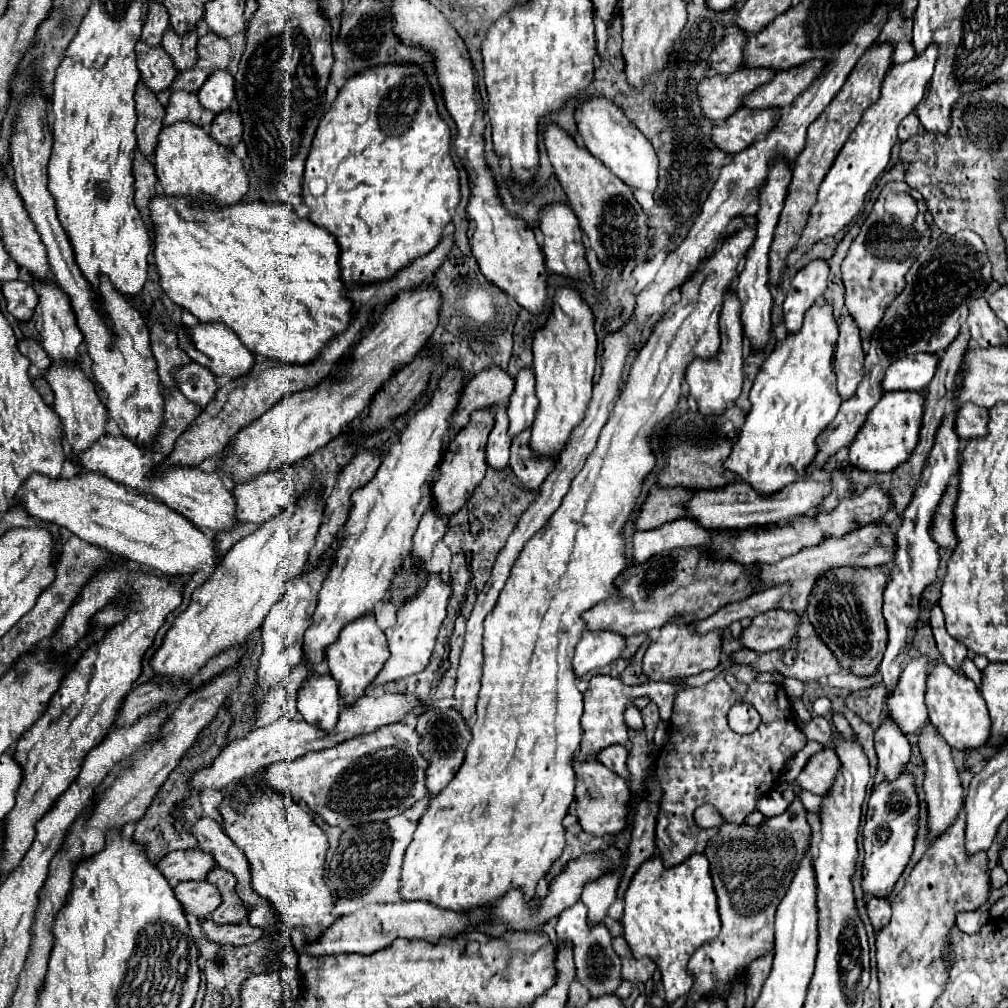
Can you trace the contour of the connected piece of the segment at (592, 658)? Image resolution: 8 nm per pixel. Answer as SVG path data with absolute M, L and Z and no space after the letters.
M584 632L574 658L574 674L576 678L582 678L590 670L604 668L612 664L624 650L624 636L614 634L614 632Z

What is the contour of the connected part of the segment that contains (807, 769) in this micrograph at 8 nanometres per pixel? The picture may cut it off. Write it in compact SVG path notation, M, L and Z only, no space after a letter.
M824 746L824 750L816 752L806 762L800 776L796 778L796 786L802 790L808 790L808 792L814 792L818 796L824 796L826 790L832 786L838 770L840 770L840 760L838 760L834 748Z

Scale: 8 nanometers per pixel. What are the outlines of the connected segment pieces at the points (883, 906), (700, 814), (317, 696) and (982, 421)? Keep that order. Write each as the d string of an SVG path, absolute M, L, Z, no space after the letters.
M868 898L866 908L868 908L868 918L876 932L890 922L890 900L888 898Z
M700 806L696 808L696 814L694 814L696 822L698 824L710 824L710 826L718 826L722 822L718 810L714 806Z
M312 674L312 678L306 678L296 698L298 712L308 724L328 732L336 726L340 714L340 700L336 680L330 674Z
M964 404L960 406L960 414L956 414L956 434L962 440L978 438L986 434L988 424L988 410L980 408L976 404Z

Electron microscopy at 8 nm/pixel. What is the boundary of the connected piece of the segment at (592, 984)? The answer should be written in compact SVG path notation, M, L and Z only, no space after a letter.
M576 902L568 910L562 910L556 920L556 934L560 942L572 942L574 944L574 962L576 962L576 978L590 990L592 998L598 998L602 994L612 994L618 984L622 982L622 964L620 956L614 952L610 944L610 934L604 924L598 924L594 928L588 926L586 906L582 902Z

